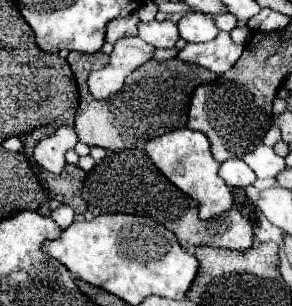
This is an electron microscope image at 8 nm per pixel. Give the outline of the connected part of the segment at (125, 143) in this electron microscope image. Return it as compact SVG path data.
M72 51L68 55L68 63L76 77L78 91L80 91L80 107L76 111L76 127L74 127L78 133L78 139L90 147L104 147L110 151L134 149L142 143L148 143L150 139L154 139L158 135L184 127L188 121L188 109L190 109L194 89L200 83L204 85L218 77L216 73L204 69L204 79L198 81L190 69L182 69L182 67L186 67L186 63L182 63L182 61L180 61L180 65L174 65L174 59L166 61L166 63L146 61L140 69L136 69L134 73L130 73L126 77L120 97L116 97L116 99L110 97L108 101L96 101L86 87L86 79L88 79L90 71L100 69L100 63L108 65L108 61L110 61L110 57L102 51L92 53L92 55Z

